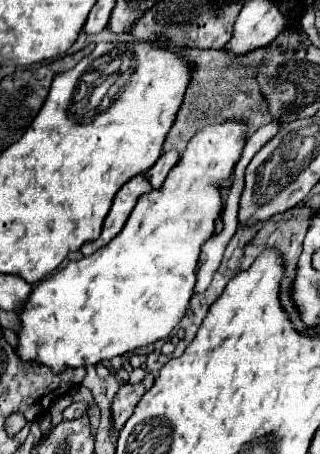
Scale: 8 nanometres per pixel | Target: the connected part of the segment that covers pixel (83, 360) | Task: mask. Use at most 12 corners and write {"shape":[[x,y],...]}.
{"shape":[[240,122],[206,126],[108,246],[40,282],[18,358],[94,366],[186,314]]}

